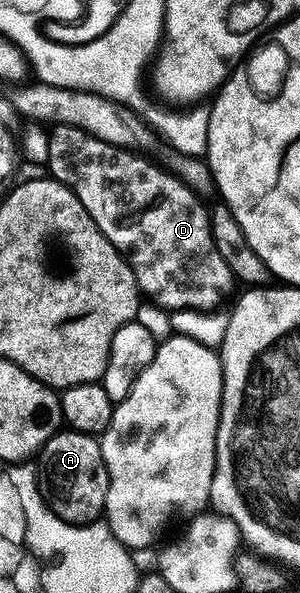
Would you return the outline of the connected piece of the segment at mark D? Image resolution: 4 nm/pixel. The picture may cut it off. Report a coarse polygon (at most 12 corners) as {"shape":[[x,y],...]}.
{"shape":[[79,127],[47,173],[165,311],[235,286],[208,208],[168,168]]}

